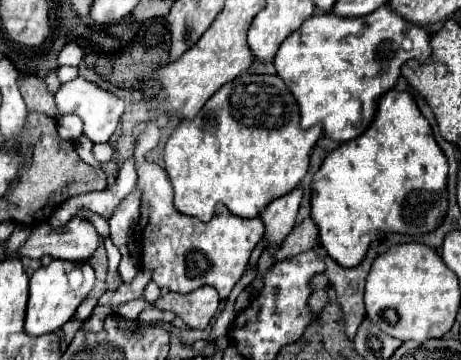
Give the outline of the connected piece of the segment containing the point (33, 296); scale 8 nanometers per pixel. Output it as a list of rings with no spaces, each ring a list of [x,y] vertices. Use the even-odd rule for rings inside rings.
[[[56,259],[46,267],[38,267],[30,277],[30,295],[28,295],[24,331],[32,337],[40,337],[60,329],[74,315],[74,311],[86,299],[86,295],[92,291],[94,283],[96,283],[96,273],[90,265],[78,265],[72,261]],[[74,269],[80,269],[82,277],[70,277]]]

